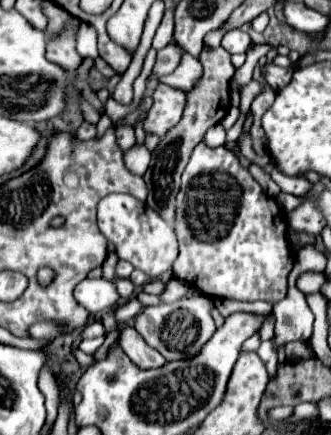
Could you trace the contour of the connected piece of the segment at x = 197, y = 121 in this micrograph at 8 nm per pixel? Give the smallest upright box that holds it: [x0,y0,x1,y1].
[144,46,234,224]

